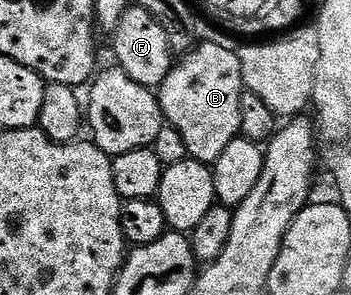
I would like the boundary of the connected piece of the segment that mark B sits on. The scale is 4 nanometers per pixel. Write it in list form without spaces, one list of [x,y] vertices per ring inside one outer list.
[[[208,41],[205,45],[197,44],[173,64],[170,75],[166,75],[159,87],[158,96],[165,122],[173,125],[178,135],[182,135],[189,158],[212,167],[231,141],[240,137],[240,100],[245,92],[242,63],[238,63],[236,49],[227,49],[224,45]]]

